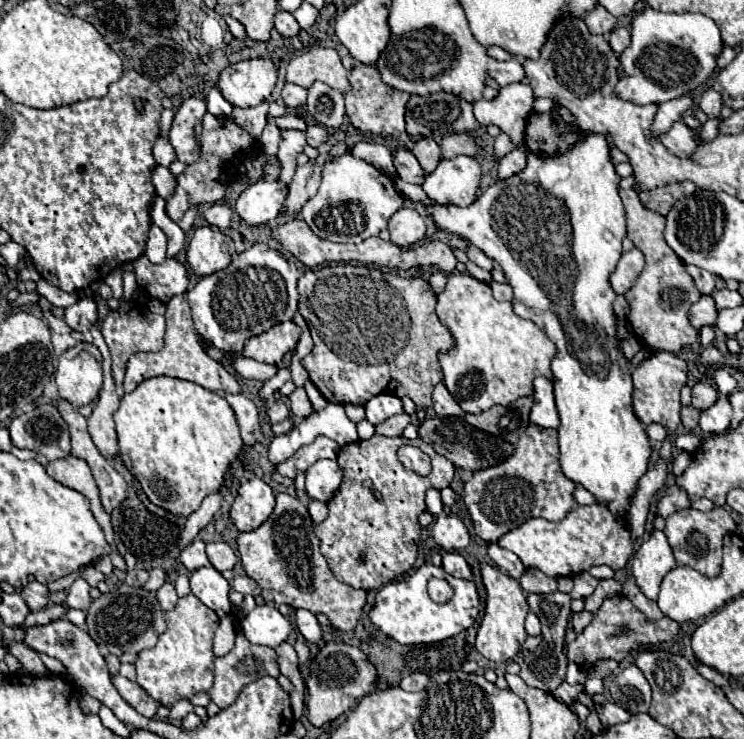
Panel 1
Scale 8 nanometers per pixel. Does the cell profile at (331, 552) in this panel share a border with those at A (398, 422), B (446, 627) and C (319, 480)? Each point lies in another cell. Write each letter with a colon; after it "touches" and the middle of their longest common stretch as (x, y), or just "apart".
A: touches (387, 436)
B: touches (396, 578)
C: touches (341, 481)

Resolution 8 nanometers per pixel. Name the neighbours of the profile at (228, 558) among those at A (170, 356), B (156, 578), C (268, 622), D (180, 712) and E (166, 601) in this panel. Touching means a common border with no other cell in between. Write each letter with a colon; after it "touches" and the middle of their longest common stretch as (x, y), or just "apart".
A: apart
B: apart
C: apart
D: apart
E: apart

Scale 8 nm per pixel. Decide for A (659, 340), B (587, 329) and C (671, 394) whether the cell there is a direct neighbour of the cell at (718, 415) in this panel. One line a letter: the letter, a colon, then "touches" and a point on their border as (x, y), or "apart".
A: apart
B: apart
C: apart

